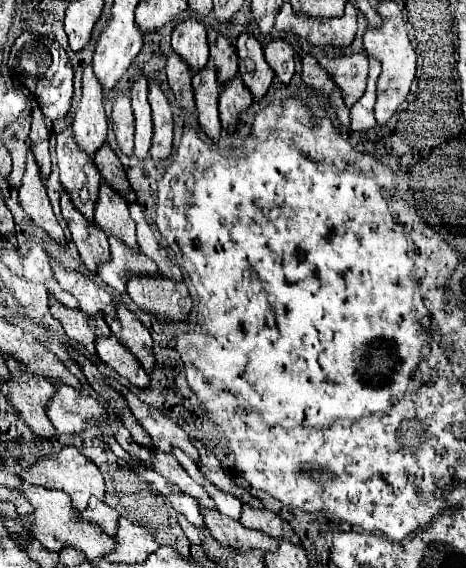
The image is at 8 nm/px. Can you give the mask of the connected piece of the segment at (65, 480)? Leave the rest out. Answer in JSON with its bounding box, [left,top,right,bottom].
[22,446,104,510]

